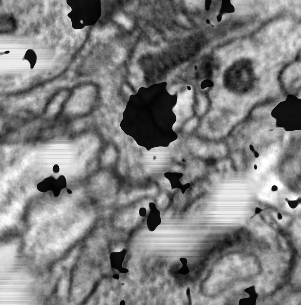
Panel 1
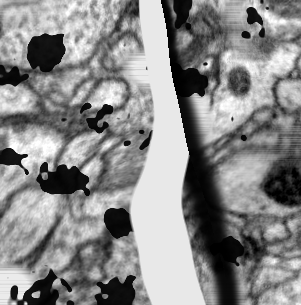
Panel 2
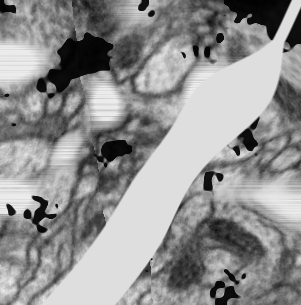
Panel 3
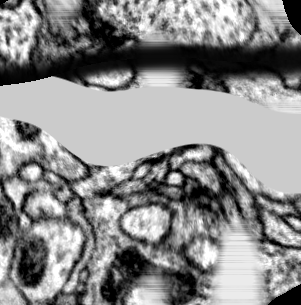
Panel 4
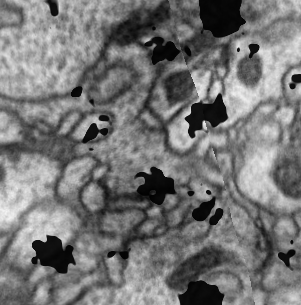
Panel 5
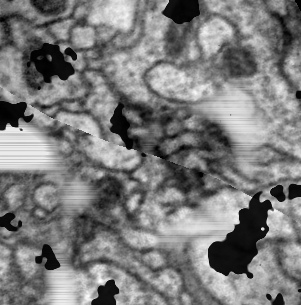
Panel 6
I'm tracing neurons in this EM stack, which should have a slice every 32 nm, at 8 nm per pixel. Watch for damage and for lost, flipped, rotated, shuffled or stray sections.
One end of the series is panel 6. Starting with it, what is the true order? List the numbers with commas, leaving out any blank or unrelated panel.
6, 3, 4, 1, 5, 2

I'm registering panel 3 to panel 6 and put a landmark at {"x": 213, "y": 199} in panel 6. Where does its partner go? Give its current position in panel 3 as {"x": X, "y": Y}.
{"x": 74, "y": 170}

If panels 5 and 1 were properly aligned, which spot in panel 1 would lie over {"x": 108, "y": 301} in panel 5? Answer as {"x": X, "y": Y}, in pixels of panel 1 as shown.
{"x": 116, "y": 293}

